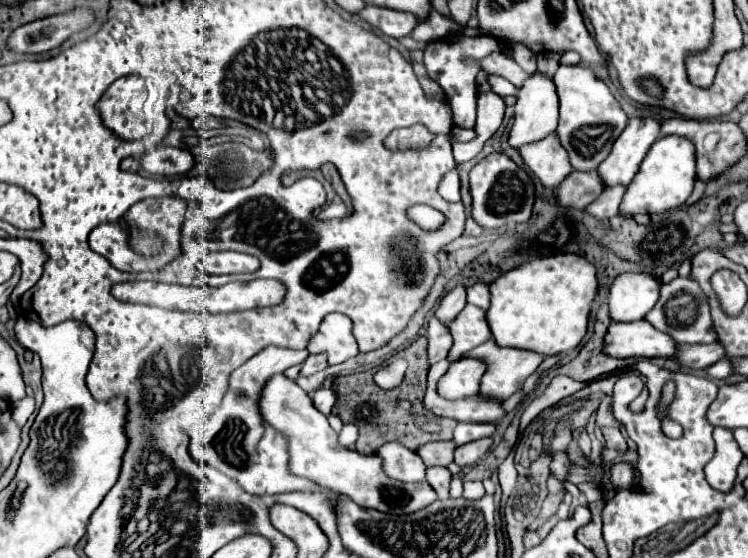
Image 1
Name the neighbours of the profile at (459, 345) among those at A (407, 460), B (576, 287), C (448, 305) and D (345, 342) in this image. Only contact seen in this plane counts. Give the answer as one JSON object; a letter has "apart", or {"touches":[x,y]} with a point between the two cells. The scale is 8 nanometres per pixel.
{"A":"apart","B":{"touches":[488,325]},"C":{"touches":[457,314]},"D":"apart"}

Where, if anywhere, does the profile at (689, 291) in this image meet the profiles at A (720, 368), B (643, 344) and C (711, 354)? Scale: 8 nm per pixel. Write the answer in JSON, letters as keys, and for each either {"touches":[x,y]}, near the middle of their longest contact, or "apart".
{"A":"apart","B":{"touches":[660,330]},"C":{"touches":[696,343]}}

